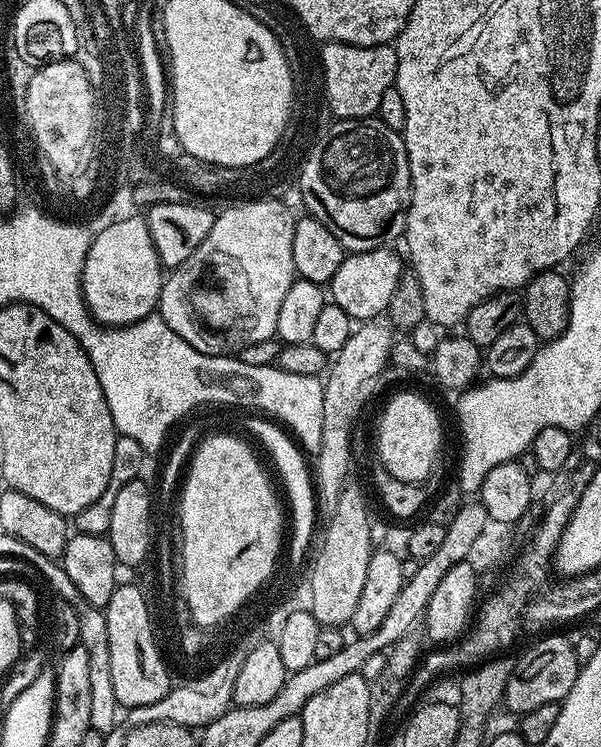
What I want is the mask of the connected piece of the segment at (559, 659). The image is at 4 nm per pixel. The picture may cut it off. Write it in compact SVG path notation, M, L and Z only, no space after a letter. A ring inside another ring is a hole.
M548 636L536 643L520 660L517 659L504 695L504 704L510 711L521 716L542 704L560 702L568 696L582 667L576 661L572 645L570 638Z

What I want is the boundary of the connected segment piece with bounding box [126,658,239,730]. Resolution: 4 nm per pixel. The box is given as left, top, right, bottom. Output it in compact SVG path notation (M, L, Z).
M231 659L219 661L205 677L185 679L175 686L158 702L141 708L129 708L126 712L126 724L129 729L141 728L144 724L177 724L183 728L200 730L214 722L223 712L233 707L234 686L237 682L239 667L232 666Z

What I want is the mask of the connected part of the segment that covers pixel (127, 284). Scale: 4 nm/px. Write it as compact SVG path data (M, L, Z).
M128 214L106 223L105 229L92 237L84 263L84 300L88 303L88 311L106 326L136 324L142 318L153 315L160 302L164 278L148 221L143 215Z

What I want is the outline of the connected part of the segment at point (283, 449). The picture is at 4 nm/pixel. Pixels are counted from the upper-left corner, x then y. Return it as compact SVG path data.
M253 416L245 419L244 428L247 435L255 440L266 450L272 458L279 474L280 482L284 488L284 498L288 507L288 516L291 520L288 541L286 544L286 560L292 566L300 565L304 560L304 554L310 544L314 532L314 524L317 525L316 502L314 498L314 487L312 486L311 469L308 462L306 466L305 453L296 444L295 439L275 421L262 416Z

